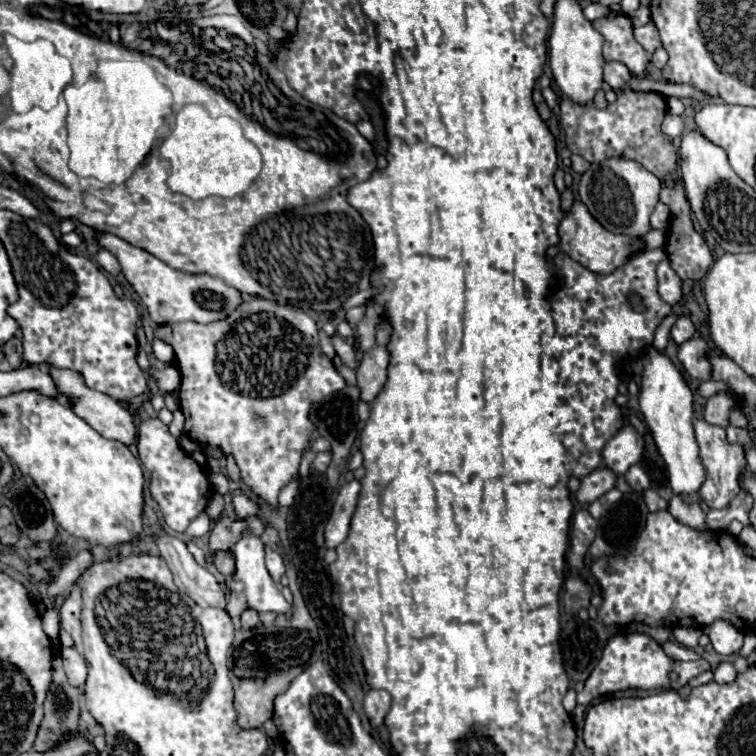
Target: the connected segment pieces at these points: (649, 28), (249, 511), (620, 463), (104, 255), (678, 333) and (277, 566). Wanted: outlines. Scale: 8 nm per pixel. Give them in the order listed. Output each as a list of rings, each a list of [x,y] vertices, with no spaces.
[[[648,23],[648,25],[642,25],[642,27],[636,27],[636,29],[634,29],[634,37],[636,37],[636,41],[638,41],[648,53],[654,53],[654,49],[658,49],[658,47],[662,45],[660,35],[658,35],[654,23]]]
[[[242,489],[232,491],[232,505],[234,505],[236,519],[240,519],[240,521],[244,521],[244,519],[248,519],[250,515],[256,515],[256,513],[260,511],[258,503],[252,501]]]
[[[626,425],[618,431],[618,435],[614,435],[604,445],[602,463],[616,475],[624,475],[634,463],[640,461],[642,449],[644,449],[642,437],[636,433],[636,429],[632,425]]]
[[[102,249],[102,251],[98,253],[98,263],[100,263],[110,275],[118,275],[118,273],[120,273],[120,265],[118,265],[116,257],[114,257],[110,251],[106,251],[106,249]]]
[[[678,317],[678,321],[674,323],[674,327],[672,327],[672,339],[674,339],[674,343],[676,345],[680,345],[680,343],[684,343],[684,341],[688,341],[688,339],[692,339],[692,335],[694,335],[694,323],[690,321],[690,317]]]
[[[270,547],[266,549],[266,569],[272,573],[272,579],[278,583],[280,577],[284,575],[284,559],[280,553],[272,551]]]

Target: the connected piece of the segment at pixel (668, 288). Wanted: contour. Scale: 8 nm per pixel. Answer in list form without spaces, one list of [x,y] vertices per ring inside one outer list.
[[[668,259],[658,263],[656,275],[658,275],[658,293],[660,293],[660,297],[670,305],[678,303],[682,299],[682,279],[670,267]]]

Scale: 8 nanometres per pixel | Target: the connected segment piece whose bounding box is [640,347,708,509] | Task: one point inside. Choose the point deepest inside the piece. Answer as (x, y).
(665, 399)

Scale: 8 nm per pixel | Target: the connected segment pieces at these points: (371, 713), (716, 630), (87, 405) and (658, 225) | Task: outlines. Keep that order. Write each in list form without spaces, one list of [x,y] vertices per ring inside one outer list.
[[[370,689],[366,693],[366,699],[364,699],[364,711],[370,719],[370,725],[372,727],[380,727],[384,723],[384,717],[386,713],[390,711],[390,695],[386,691],[376,691],[376,689]]]
[[[716,619],[716,623],[710,623],[708,627],[704,627],[704,633],[710,637],[712,647],[720,655],[738,653],[742,647],[744,633],[736,627],[732,627],[732,623],[724,623],[722,619]]]
[[[48,367],[48,373],[52,375],[52,381],[56,383],[56,389],[60,391],[60,395],[66,395],[68,401],[70,401],[70,407],[72,411],[82,417],[92,429],[96,429],[102,437],[106,439],[114,439],[114,441],[120,441],[124,445],[130,445],[136,441],[136,435],[138,435],[138,429],[136,429],[136,423],[134,423],[134,415],[128,413],[118,401],[114,401],[112,397],[96,391],[96,389],[90,389],[82,375],[76,373],[76,371],[68,371],[68,369],[60,369],[60,367]]]
[[[660,201],[660,203],[656,205],[652,217],[650,217],[650,225],[652,225],[654,229],[664,229],[664,227],[668,227],[668,223],[670,223],[670,209],[668,209],[668,205],[664,205],[664,203]]]

